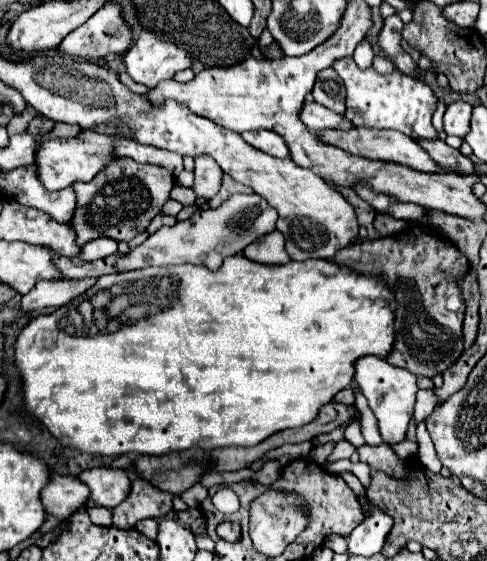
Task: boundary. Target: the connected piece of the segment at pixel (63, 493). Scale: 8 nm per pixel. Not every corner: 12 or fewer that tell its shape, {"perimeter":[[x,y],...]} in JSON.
{"perimeter":[[53,476],[41,492],[47,514],[65,520],[89,500],[75,476]]}

